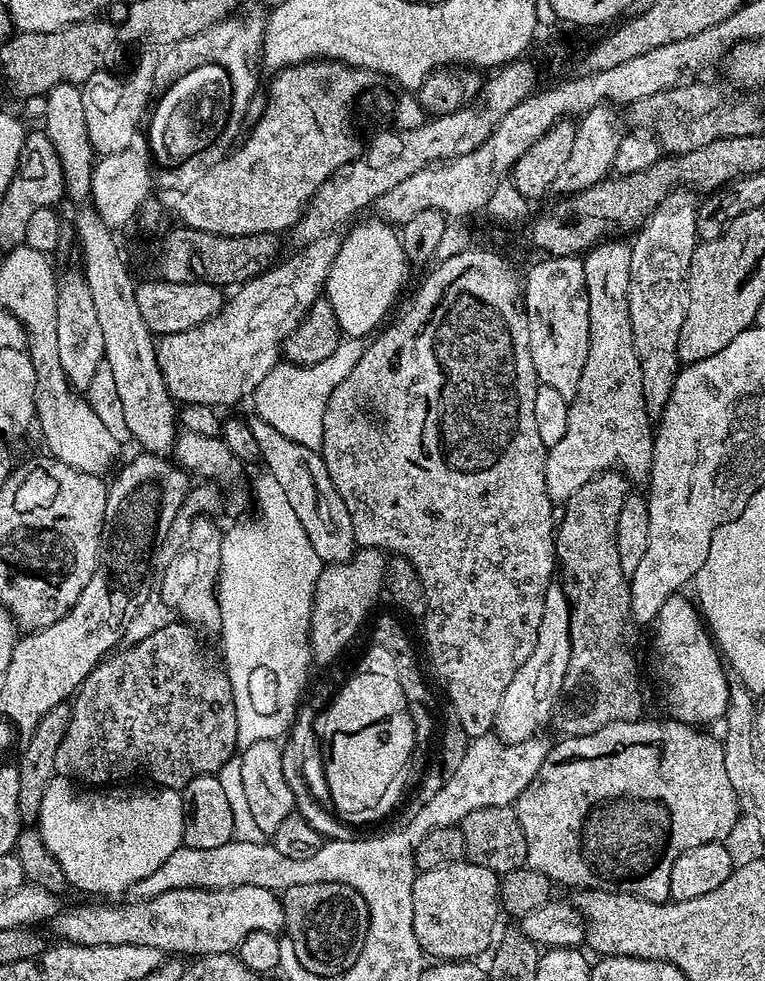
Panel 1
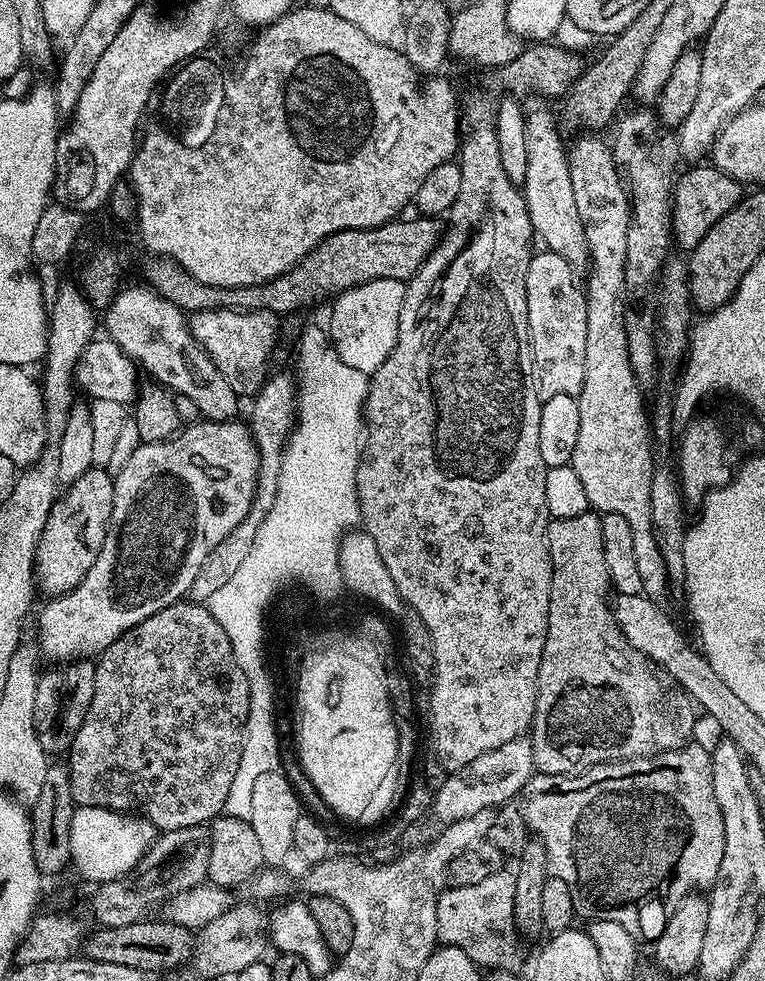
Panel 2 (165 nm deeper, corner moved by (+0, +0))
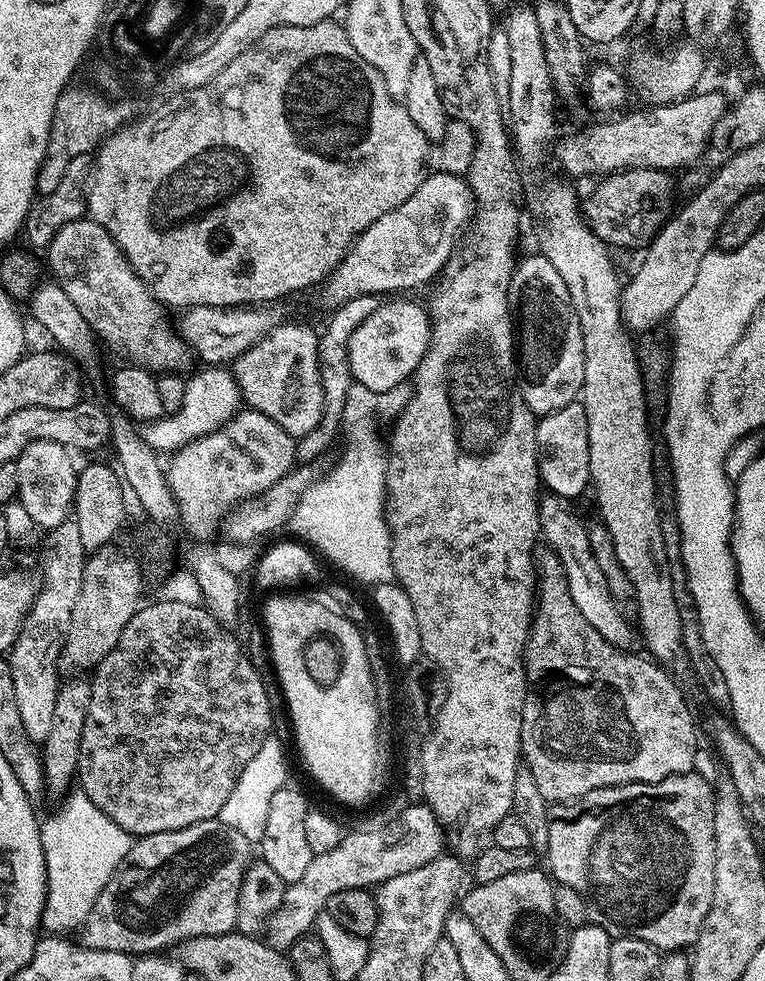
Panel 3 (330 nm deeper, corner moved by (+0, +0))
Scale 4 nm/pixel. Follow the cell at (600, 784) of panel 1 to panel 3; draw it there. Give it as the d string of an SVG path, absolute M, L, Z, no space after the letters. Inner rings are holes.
M696 770L683 772L680 776L671 776L662 782L654 782L653 784L619 784L618 786L595 788L594 790L590 790L590 794L581 796L578 800L557 803L555 807L551 809L548 822L548 825L550 826L550 838L548 839L548 851L546 853L546 859L548 859L548 865L546 865L547 871L550 873L551 879L555 881L556 884L565 884L566 886L572 887L573 890L578 890L578 894L582 894L582 898L588 907L588 920L591 921L591 923L598 925L600 928L605 928L608 931L609 936L613 938L617 936L638 938L642 942L649 944L651 948L655 948L664 954L688 950L695 945L698 934L706 922L706 914L710 914L710 906L714 902L714 862L716 861L716 843L714 842L714 788L712 784L708 785L698 773L699 771Z

